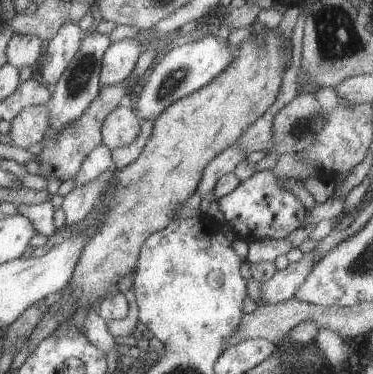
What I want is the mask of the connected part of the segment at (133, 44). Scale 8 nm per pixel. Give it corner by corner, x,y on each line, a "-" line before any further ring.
137,39
114,42
102,58
100,79
102,87
126,81
143,52
144,48

